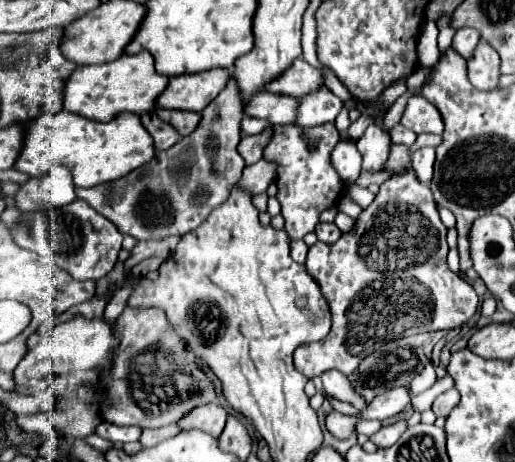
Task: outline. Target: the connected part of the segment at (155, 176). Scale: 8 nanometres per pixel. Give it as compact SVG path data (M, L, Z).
M233 78L227 82L225 90L201 114L203 114L203 120L197 126L197 130L181 138L173 148L159 152L157 158L153 158L151 162L133 170L131 174L127 174L125 178L117 182L93 186L89 190L77 188L75 190L77 198L85 200L99 214L109 218L121 230L121 234L129 234L137 240L163 240L167 236L183 236L189 230L195 230L201 222L207 220L211 210L215 210L219 204L223 204L229 198L231 188L237 184L245 168L245 162L241 154L237 152L237 144L241 140L243 106L241 106L241 96Z

